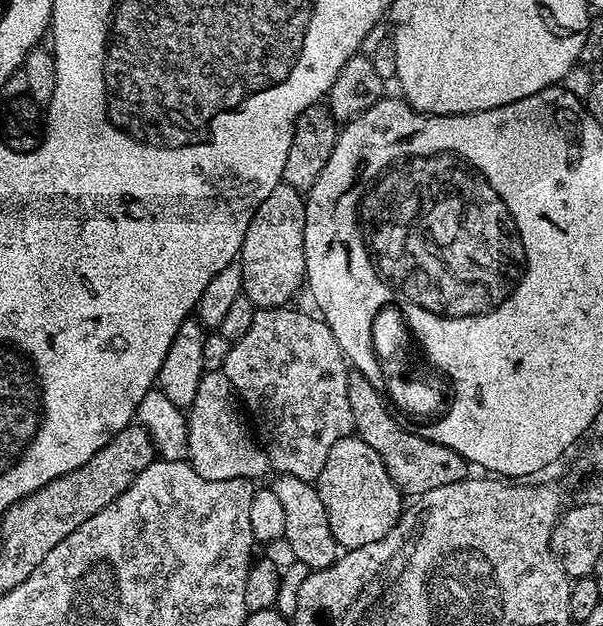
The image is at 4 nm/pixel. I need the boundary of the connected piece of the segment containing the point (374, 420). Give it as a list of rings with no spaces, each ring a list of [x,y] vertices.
[[[359,372],[349,373],[348,395],[350,412],[354,412],[355,433],[362,440],[366,440],[366,444],[370,444],[374,452],[378,452],[382,464],[386,464],[386,472],[390,472],[390,480],[394,480],[394,484],[405,495],[419,496],[434,488],[442,488],[442,484],[454,484],[469,477],[469,463],[458,452],[454,452],[449,446],[418,436],[407,425],[400,423],[399,426],[388,415],[389,407],[386,405],[385,395],[377,386],[370,384],[366,376]]]

